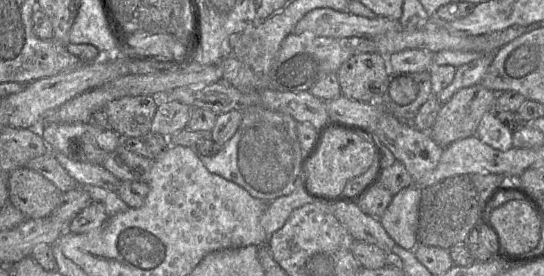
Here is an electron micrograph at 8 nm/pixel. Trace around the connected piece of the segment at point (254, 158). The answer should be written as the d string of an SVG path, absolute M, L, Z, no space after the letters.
M249 106L242 110L242 120L235 134L216 155L199 155L211 173L239 185L251 196L269 203L268 209L261 217L267 241L283 227L295 209L314 201L318 202L310 196L301 182L302 150L297 124L288 114L260 106Z

